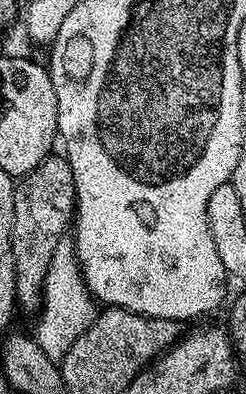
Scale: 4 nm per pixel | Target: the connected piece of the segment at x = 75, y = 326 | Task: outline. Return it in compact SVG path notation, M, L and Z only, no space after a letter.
M68 240L60 242L45 278L43 305L38 310L40 314L39 346L54 363L63 362L74 340L78 340L78 336L82 336L82 332L86 332L86 328L92 326L97 313L98 306L84 282L75 245Z

